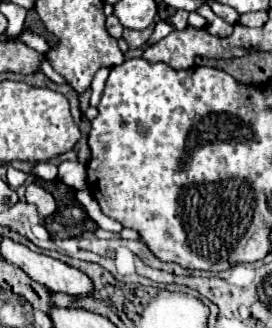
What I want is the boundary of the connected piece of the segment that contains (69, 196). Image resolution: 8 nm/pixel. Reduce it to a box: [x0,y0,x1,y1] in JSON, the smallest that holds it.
[36,179,96,239]

